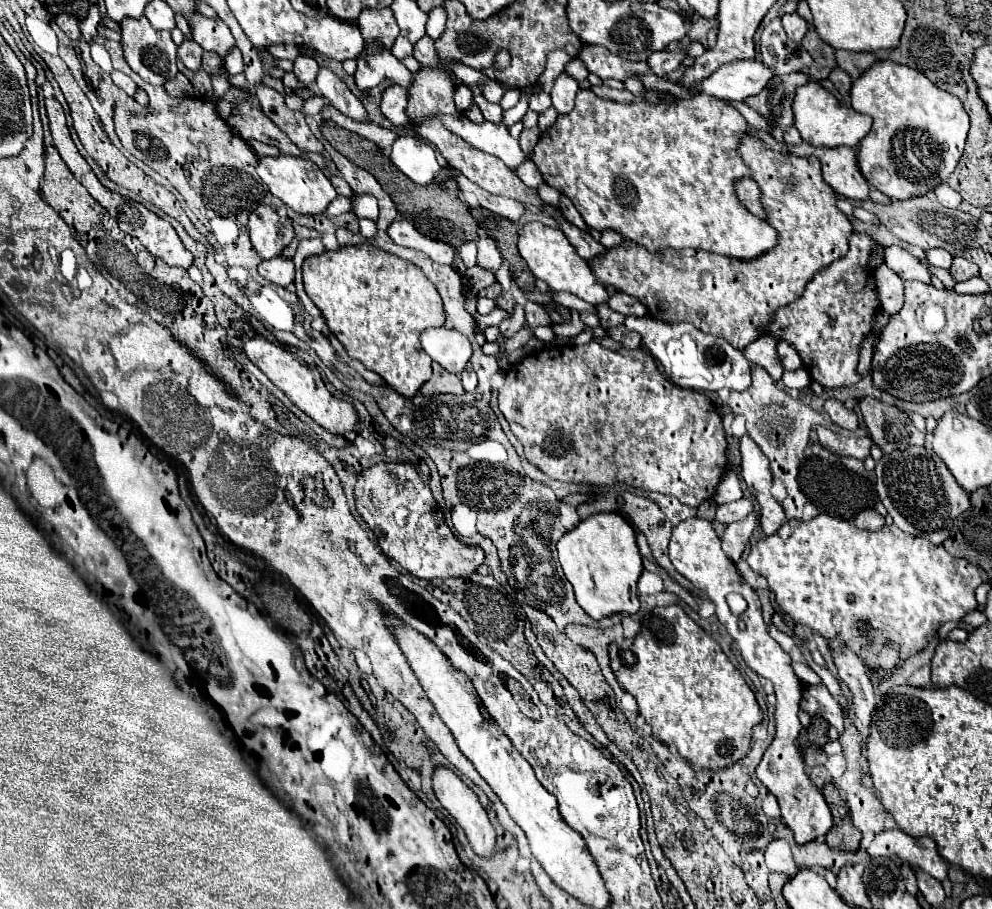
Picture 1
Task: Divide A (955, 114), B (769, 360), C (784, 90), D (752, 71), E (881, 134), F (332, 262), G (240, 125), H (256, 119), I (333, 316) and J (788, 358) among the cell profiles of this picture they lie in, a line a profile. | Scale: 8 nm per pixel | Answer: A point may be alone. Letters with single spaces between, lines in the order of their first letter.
A E
B
C
D
F I
G H
J

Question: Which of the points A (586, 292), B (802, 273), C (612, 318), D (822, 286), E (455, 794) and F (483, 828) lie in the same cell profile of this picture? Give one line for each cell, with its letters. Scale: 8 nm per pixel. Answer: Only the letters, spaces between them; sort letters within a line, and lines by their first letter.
A
B
C
D
E F

